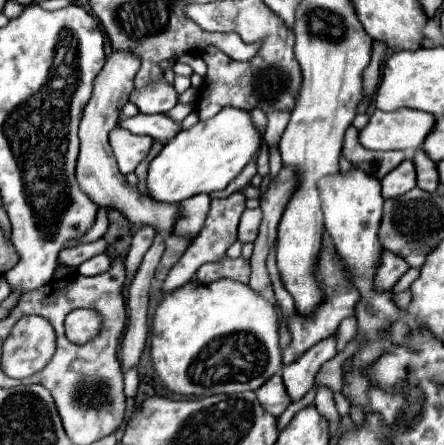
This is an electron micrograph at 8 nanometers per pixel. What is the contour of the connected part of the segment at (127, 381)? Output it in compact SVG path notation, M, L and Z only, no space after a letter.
M132 368L124 376L124 394L128 398L134 398L136 396L136 390L138 390L138 372L136 372L136 368Z

